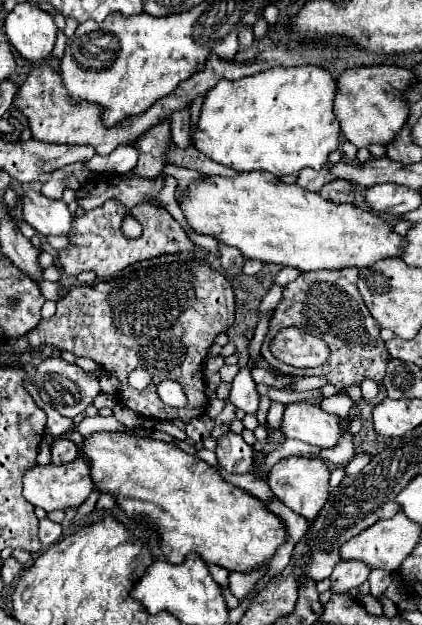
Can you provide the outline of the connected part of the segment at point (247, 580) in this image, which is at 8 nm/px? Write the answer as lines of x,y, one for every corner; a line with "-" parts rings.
268,564
262,566
262,568
258,568
258,570
254,570
254,572
250,572
250,574
230,572
230,576
228,576
228,588
230,588
230,592
232,592
238,600
242,600
242,598
252,590
252,586
254,586
266,572
268,572

